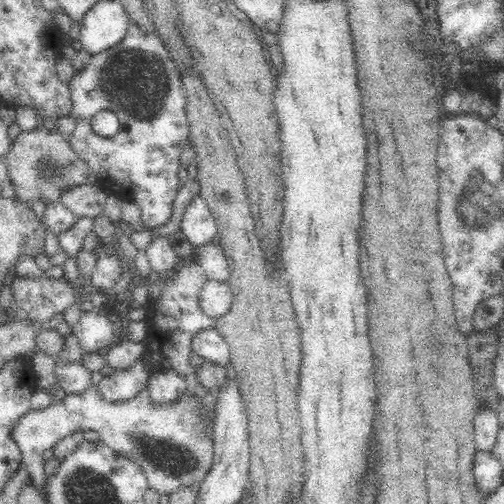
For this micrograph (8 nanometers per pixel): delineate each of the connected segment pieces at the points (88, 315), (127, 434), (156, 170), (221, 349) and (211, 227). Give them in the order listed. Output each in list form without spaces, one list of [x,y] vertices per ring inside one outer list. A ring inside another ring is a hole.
[[[97,310],[84,311],[78,322],[74,326],[74,336],[78,338],[78,346],[82,355],[86,353],[103,353],[110,346],[114,338],[114,329],[112,322],[104,315],[100,315]]]
[[[91,384],[82,394],[68,394],[60,402],[48,398],[46,407],[41,410],[31,410],[22,416],[18,424],[14,426],[12,432],[16,447],[22,452],[22,459],[26,470],[29,472],[29,478],[32,480],[34,488],[46,487],[47,477],[44,474],[43,453],[46,449],[53,449],[59,440],[71,435],[72,433],[81,433],[88,430],[96,431],[99,434],[100,442],[107,445],[120,459],[132,457],[142,470],[146,473],[149,488],[158,492],[158,494],[172,494],[180,486],[191,486],[194,483],[200,483],[200,480],[208,474],[213,462],[213,433],[204,433],[197,430],[197,418],[195,413],[199,402],[185,396],[178,403],[168,404],[168,406],[155,406],[151,402],[147,390],[140,392],[138,396],[131,400],[118,403],[104,401],[95,385]]]
[[[131,23],[124,39],[113,48],[92,55],[84,68],[75,71],[69,83],[72,101],[71,116],[76,126],[68,137],[70,147],[88,163],[98,182],[109,194],[118,199],[134,201],[140,207],[141,220],[146,226],[160,226],[170,220],[173,202],[178,193],[178,170],[180,153],[189,140],[189,124],[185,114],[185,96],[183,95],[182,75],[172,60],[167,48],[154,33],[143,31]],[[100,110],[110,110],[119,118],[118,134],[110,137],[98,136],[92,128],[92,117]]]
[[[214,327],[197,332],[193,336],[191,347],[204,360],[220,365],[229,365],[231,362],[229,344]]]
[[[196,195],[184,208],[180,230],[187,241],[196,248],[211,242],[212,238],[217,235],[215,218],[202,195]]]

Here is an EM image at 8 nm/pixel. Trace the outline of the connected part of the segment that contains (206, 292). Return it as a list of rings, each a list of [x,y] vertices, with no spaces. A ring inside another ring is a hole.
[[[207,279],[200,292],[196,294],[196,301],[206,316],[216,319],[224,316],[232,304],[232,291],[227,281]]]

